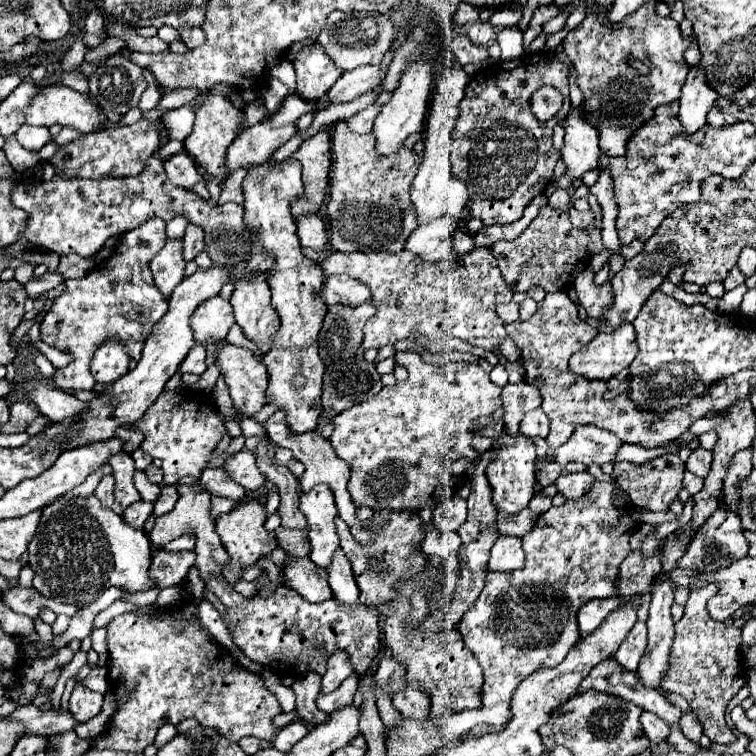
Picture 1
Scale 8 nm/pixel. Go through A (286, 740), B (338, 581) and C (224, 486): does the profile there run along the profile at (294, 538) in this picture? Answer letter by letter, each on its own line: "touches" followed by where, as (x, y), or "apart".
A: apart
B: apart
C: apart

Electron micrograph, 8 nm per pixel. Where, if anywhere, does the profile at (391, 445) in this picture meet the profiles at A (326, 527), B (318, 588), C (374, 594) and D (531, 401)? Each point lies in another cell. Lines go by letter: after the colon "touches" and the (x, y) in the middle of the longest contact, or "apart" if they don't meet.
A: apart
B: apart
C: touches (395, 510)
D: touches (500, 398)

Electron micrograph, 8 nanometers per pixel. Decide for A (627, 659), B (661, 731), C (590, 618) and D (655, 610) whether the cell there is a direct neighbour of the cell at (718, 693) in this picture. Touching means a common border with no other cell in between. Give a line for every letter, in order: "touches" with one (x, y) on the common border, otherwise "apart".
A: apart
B: apart
C: apart
D: touches (669, 656)

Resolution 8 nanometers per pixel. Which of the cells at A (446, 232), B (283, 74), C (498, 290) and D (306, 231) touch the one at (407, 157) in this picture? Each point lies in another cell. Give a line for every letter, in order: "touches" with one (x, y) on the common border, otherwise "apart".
A: touches (408, 236)
B: apart
C: touches (366, 252)
D: touches (327, 232)

